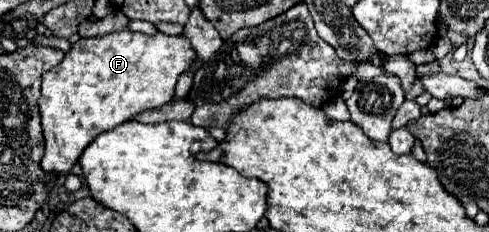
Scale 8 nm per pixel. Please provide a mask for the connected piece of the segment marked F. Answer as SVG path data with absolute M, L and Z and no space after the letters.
M120 30L94 38L80 38L76 44L72 44L62 62L42 76L42 96L38 100L38 106L42 114L42 130L46 142L44 158L40 162L44 172L52 172L52 176L58 176L64 170L70 170L78 162L78 156L84 152L84 148L100 132L120 126L134 114L168 104L174 98L178 76L188 72L194 60L196 54L184 36L166 36L162 32L148 36L142 32Z

